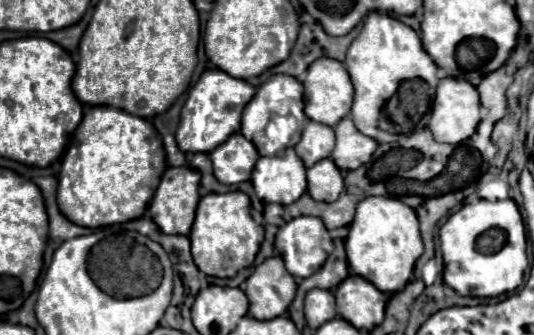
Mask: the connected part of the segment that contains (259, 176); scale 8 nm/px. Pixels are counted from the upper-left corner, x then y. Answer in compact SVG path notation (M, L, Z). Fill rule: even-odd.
M287 148L281 156L259 158L251 186L259 200L289 206L307 190L305 164L295 156L293 148Z

